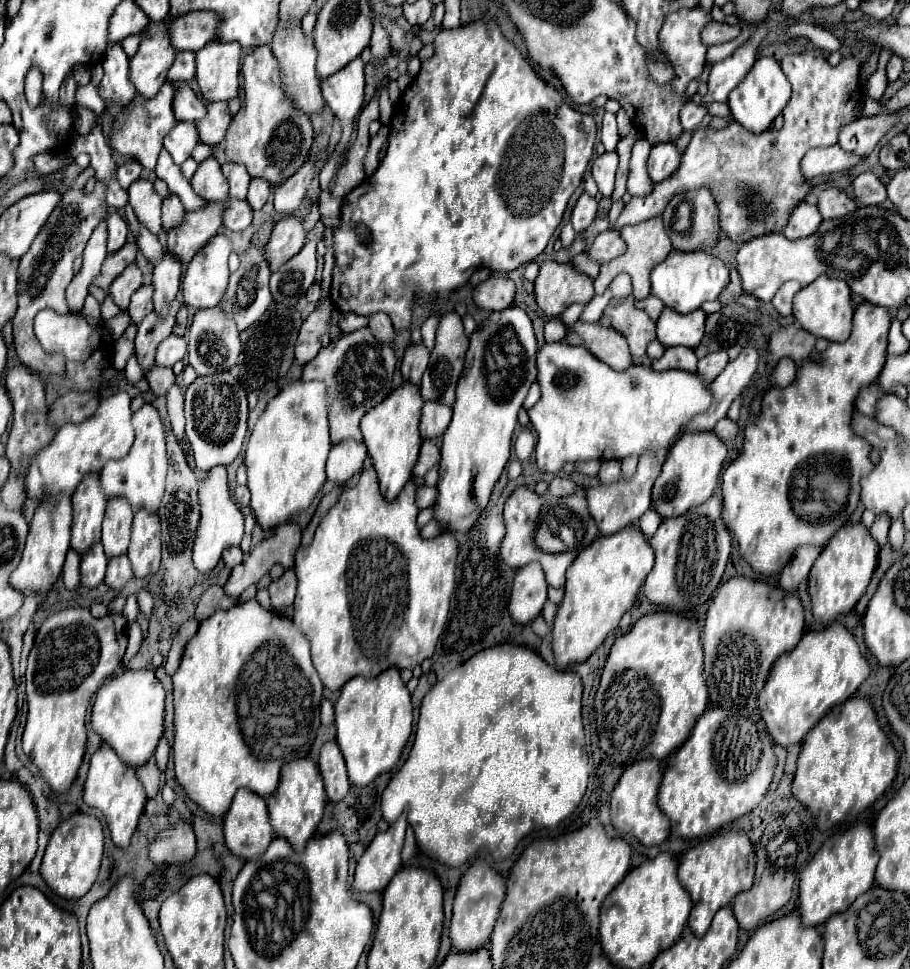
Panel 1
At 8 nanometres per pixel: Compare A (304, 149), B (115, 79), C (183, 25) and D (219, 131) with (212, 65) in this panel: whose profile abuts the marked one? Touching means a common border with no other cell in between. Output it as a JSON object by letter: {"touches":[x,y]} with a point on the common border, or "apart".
{"A":{"touches":[241,72]},"B":"apart","C":{"touches":[205,44]},"D":{"touches":[216,100]}}

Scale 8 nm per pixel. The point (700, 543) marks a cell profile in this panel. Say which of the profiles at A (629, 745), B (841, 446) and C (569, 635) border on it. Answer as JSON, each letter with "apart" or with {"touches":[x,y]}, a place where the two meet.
{"A":{"touches":[679,612]},"B":{"touches":[722,517]},"C":{"touches":[652,565]}}

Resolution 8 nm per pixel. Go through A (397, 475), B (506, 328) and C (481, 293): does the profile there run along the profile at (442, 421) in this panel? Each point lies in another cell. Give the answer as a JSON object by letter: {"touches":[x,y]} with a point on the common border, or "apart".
{"A":{"touches":[419,422]},"B":{"touches":[450,421]},"C":"apart"}

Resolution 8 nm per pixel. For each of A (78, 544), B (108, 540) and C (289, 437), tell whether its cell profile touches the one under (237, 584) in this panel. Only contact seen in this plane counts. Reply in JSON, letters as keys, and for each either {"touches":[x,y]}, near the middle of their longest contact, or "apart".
{"A":"apart","B":"apart","C":{"touches":[278,525]}}

